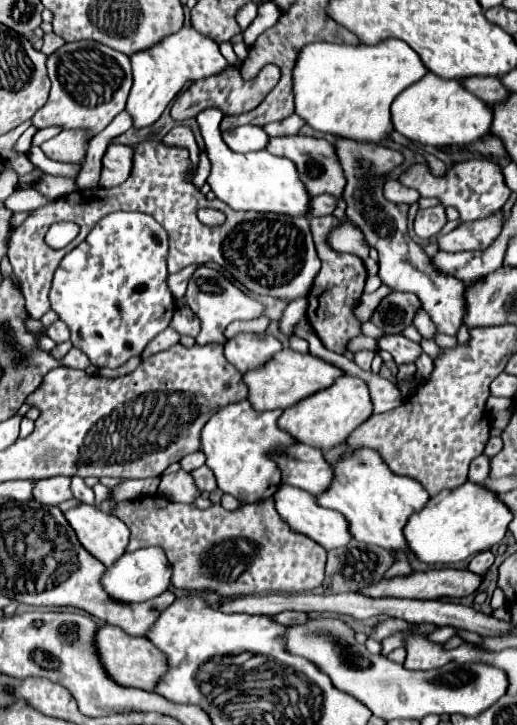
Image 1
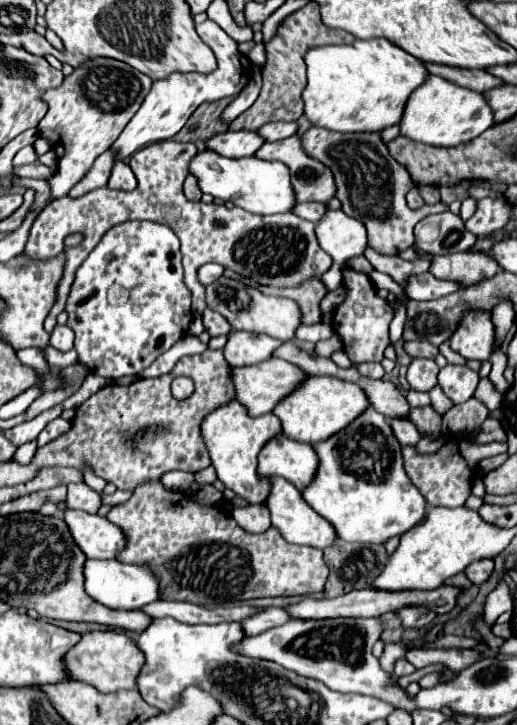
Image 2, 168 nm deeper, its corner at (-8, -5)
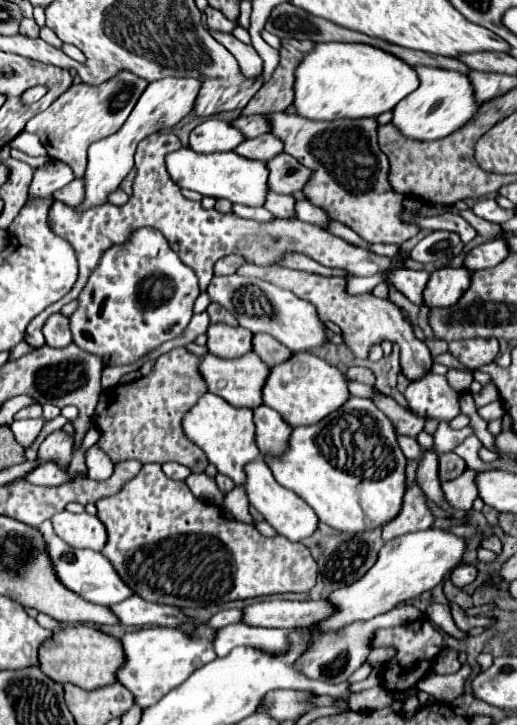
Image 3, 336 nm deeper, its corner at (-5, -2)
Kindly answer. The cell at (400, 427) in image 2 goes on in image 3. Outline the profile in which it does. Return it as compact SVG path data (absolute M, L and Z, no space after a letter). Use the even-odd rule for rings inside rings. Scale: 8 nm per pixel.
M398 435L398 445L400 445L402 453L404 453L408 459L418 459L418 457L420 457L420 445L416 443L414 437Z

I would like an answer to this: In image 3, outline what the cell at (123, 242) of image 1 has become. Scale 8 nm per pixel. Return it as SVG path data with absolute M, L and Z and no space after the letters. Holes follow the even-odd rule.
M140 227L124 245L114 245L102 253L100 265L90 273L80 291L78 307L70 315L70 331L74 343L92 355L98 355L106 367L134 365L164 341L170 341L184 331L192 319L192 307L198 295L200 289L194 271L178 259L168 245L168 239L158 229Z

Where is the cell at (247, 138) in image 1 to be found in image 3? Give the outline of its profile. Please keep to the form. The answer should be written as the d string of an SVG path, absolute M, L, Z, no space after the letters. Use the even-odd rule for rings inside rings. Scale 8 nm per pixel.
M206 119L190 133L190 147L196 153L234 151L244 141L244 135L230 123L220 119Z

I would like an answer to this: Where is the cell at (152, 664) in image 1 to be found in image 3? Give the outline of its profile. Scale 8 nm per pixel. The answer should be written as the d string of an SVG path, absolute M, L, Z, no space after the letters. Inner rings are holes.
M88 625L66 627L40 647L40 669L56 683L74 683L84 689L100 689L116 683L120 665L124 665L124 647L120 645L120 639Z

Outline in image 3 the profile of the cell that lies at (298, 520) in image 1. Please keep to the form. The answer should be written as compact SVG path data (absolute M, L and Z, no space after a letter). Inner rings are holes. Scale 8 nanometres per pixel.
M258 457L250 465L246 465L246 475L248 475L248 481L244 487L248 493L248 501L262 513L262 517L276 529L278 535L284 535L290 541L302 541L318 529L318 517L316 517L314 509L310 509L296 493L282 487L274 479L274 475L264 459Z

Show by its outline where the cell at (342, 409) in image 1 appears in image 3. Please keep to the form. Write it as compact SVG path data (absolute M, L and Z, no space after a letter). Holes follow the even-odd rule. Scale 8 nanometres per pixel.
M304 351L296 353L296 357L290 357L280 365L274 365L262 391L264 405L278 411L290 427L314 425L316 421L328 417L328 413L334 413L334 409L340 409L340 405L344 405L344 401L350 397L346 377L324 359Z

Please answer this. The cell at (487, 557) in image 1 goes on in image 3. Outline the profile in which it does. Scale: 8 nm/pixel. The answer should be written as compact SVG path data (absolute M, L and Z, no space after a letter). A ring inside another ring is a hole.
M462 563L462 565L458 565L458 567L452 571L450 579L452 579L452 583L454 583L456 587L464 587L464 585L472 583L472 581L476 579L476 575L478 575L478 569L476 569L474 565Z

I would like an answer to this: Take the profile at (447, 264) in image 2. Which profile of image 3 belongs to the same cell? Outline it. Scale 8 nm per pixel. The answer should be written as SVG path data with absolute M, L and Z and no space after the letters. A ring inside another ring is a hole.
M442 267L430 275L430 281L424 291L424 303L428 307L450 307L470 285L472 271L464 267Z

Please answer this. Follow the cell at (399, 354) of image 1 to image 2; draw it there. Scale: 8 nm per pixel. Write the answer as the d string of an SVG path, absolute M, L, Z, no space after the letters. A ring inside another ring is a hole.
M415 358L407 370L407 380L411 384L411 390L429 392L437 386L437 374L439 374L439 368L435 360Z

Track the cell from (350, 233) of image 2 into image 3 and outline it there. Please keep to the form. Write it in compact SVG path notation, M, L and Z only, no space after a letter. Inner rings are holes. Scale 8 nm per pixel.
M298 201L296 203L296 217L306 221L306 223L312 223L312 225L318 225L318 227L324 227L328 229L332 217L328 217L328 211L312 205L310 201Z

